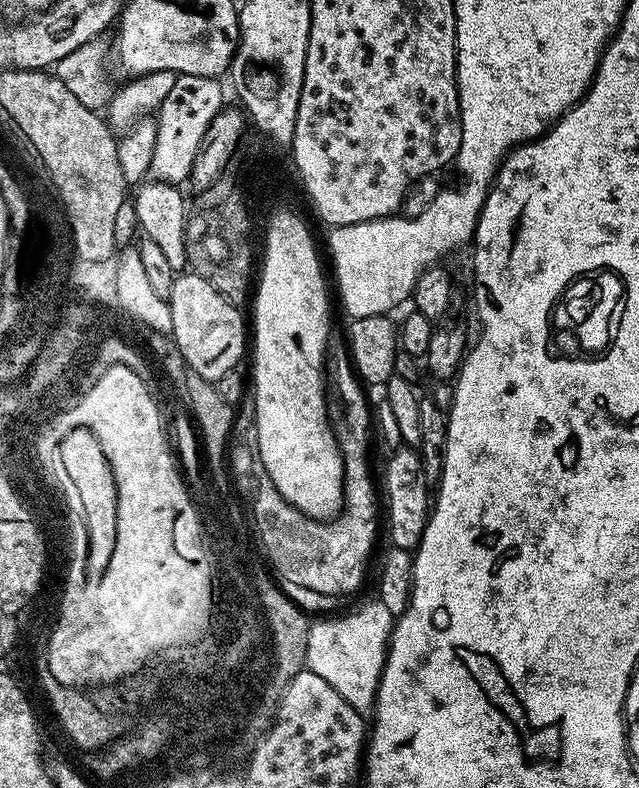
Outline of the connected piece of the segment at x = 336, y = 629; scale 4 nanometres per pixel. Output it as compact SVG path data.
M372 598L368 612L340 615L317 619L320 621L309 627L304 663L307 671L318 674L318 678L326 678L326 682L330 682L350 706L368 714L376 703L376 687L380 684L384 660L388 657L388 638L392 635L394 617L379 598Z

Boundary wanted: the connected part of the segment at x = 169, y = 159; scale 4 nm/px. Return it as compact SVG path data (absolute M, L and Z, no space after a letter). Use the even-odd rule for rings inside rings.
M178 74L174 86L163 98L155 113L156 140L149 177L157 183L181 185L191 177L194 160L213 118L223 109L224 94L217 77Z

